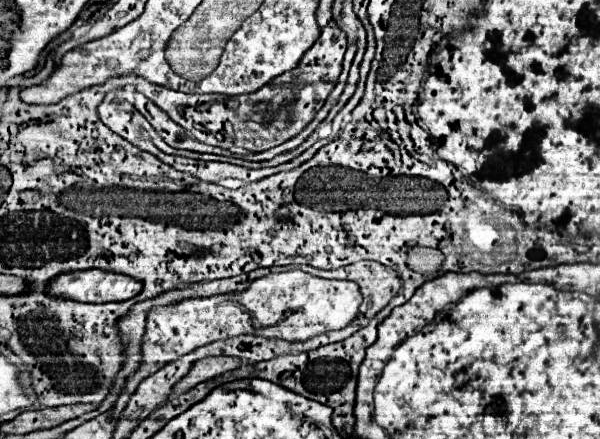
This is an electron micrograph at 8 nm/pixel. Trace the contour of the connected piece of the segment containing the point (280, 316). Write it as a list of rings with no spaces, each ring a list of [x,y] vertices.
[[[290,270],[254,280],[248,292],[236,292],[232,296],[212,296],[204,300],[186,300],[168,308],[156,308],[148,314],[146,322],[142,344],[142,356],[146,358],[146,362],[128,380],[116,408],[126,408],[130,394],[136,392],[144,376],[154,374],[164,364],[174,362],[182,354],[188,354],[204,344],[240,334],[282,338],[290,342],[308,340],[330,330],[346,328],[356,318],[360,304],[362,296],[356,282],[324,280],[302,270]]]

